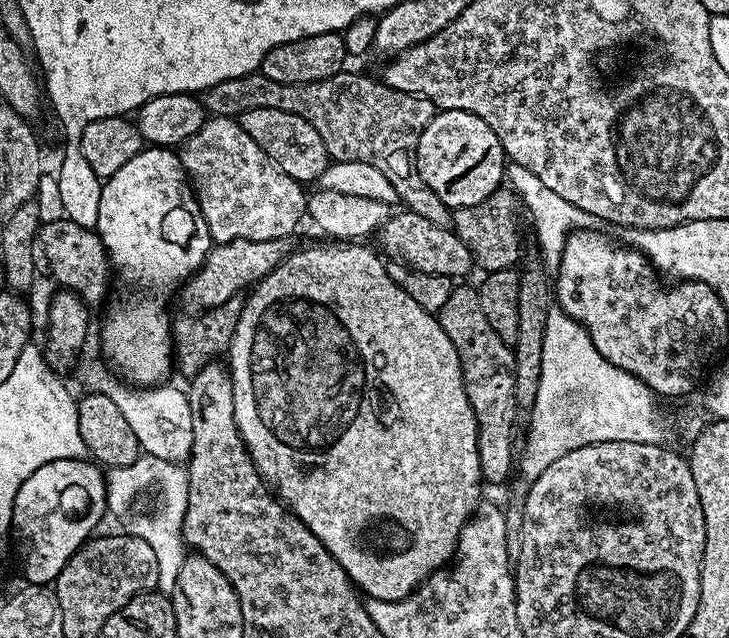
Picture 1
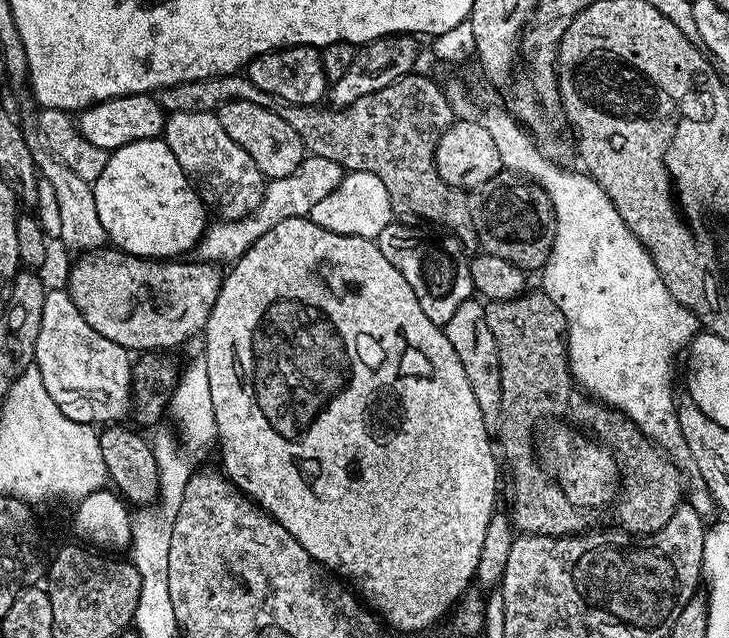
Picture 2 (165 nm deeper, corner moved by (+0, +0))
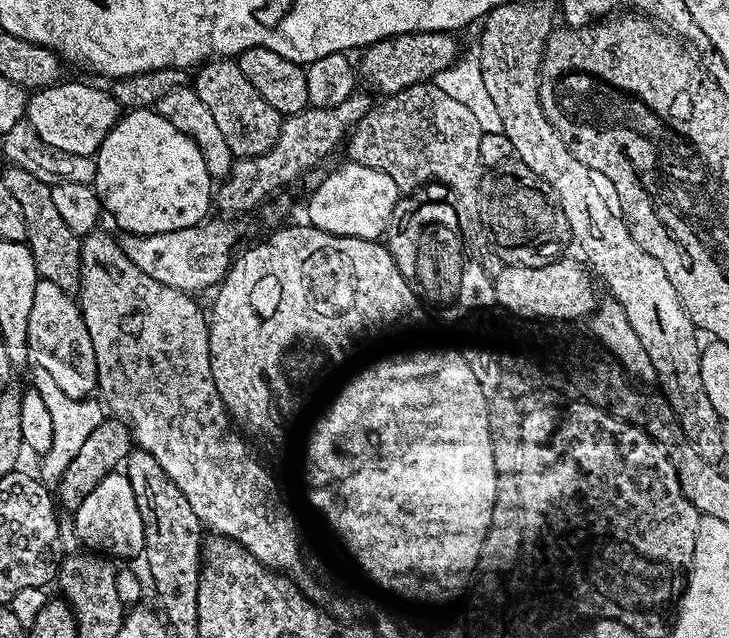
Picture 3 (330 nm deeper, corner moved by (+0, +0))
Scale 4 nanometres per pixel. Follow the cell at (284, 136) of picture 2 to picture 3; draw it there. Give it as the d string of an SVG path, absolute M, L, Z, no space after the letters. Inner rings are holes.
M213 58L201 65L194 76L194 87L198 98L210 109L218 130L226 137L233 157L261 156L278 142L282 117L254 86L250 86L246 74L242 74L239 63L232 58Z

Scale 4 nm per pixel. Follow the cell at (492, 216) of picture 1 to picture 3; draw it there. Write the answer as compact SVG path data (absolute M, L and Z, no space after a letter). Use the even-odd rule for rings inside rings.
M510 159L498 166L487 169L480 179L480 214L479 223L484 223L492 244L498 255L504 259L505 265L521 264L522 266L546 266L565 255L568 244L573 243L570 222L566 222L566 214L562 214L562 206L552 192L552 187L541 178L530 166L518 159Z

